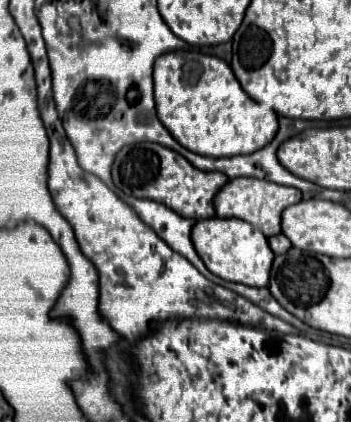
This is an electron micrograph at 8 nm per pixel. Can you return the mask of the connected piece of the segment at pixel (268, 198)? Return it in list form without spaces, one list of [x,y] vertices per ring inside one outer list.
[[[237,177],[237,179],[231,179],[225,183],[225,187],[217,193],[213,203],[215,203],[217,217],[243,219],[243,221],[251,223],[253,227],[261,229],[267,237],[273,237],[273,235],[281,233],[283,209],[287,209],[299,201],[301,201],[301,191],[295,187],[285,187],[285,185],[277,185],[271,181],[253,179],[253,177]]]

